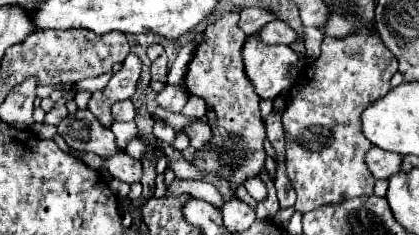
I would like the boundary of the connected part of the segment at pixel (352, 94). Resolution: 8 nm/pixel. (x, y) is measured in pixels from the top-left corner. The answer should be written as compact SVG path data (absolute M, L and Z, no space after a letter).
M365 28L343 40L325 38L321 42L321 56L307 68L289 90L287 108L283 112L285 128L285 166L287 176L297 192L295 210L309 212L323 204L339 204L343 198L371 196L375 178L365 166L365 152L371 148L369 140L361 134L361 112L379 96L391 90L391 76L397 72L397 60L389 48L379 40L375 30Z

